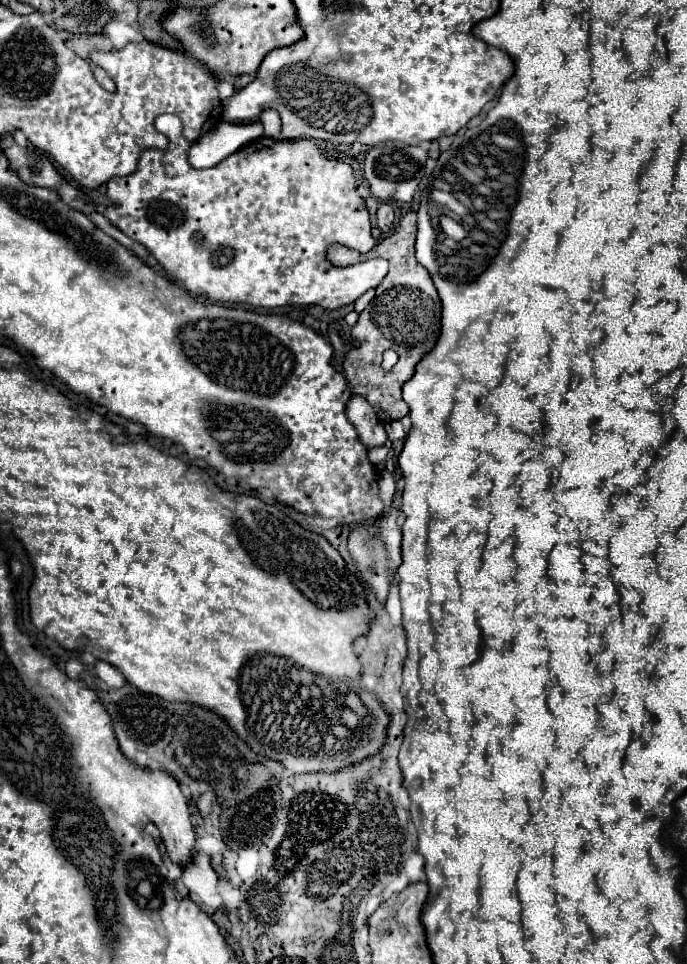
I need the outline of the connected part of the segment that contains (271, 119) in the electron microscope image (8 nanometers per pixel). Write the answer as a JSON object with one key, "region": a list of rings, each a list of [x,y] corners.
{"region":[[[264,109],[260,113],[260,123],[264,125],[264,135],[266,137],[272,137],[272,139],[282,139],[280,135],[280,115],[272,109]]]}

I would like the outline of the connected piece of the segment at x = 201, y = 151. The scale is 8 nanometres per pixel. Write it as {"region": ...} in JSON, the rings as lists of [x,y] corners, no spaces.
{"region":[[[258,121],[242,125],[220,123],[216,129],[208,131],[208,135],[202,135],[200,139],[196,139],[196,143],[192,143],[192,147],[188,149],[188,163],[194,169],[214,167],[234,151],[242,149],[244,145],[260,137],[262,125]]]}

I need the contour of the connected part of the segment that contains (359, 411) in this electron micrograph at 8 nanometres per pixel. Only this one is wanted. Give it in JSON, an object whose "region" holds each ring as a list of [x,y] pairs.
{"region":[[[354,395],[348,401],[348,409],[346,415],[350,419],[350,423],[354,423],[360,441],[364,443],[366,449],[372,447],[382,447],[386,443],[386,431],[384,425],[380,423],[380,419],[376,417],[374,409],[368,405],[368,401],[364,401],[364,397]]]}

